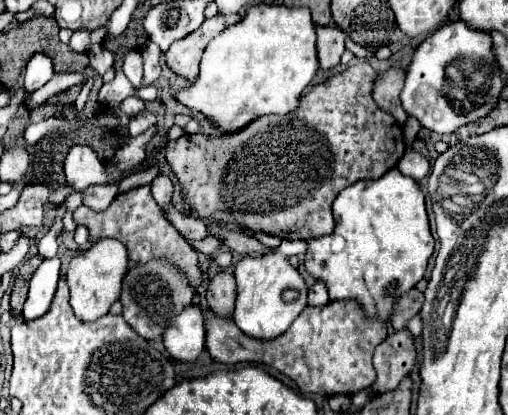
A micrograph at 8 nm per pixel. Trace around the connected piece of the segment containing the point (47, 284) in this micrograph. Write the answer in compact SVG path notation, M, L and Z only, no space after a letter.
M60 258L44 260L36 268L36 272L30 280L28 298L24 304L24 318L26 320L36 320L48 312L58 280L60 280Z

